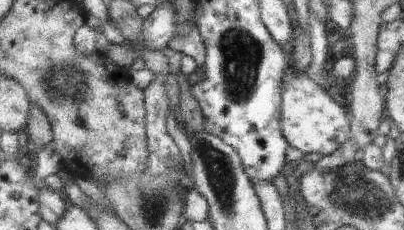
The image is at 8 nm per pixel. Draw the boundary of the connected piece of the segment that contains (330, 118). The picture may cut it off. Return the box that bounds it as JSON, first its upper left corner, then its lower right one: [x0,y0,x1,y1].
[282,64,352,157]

